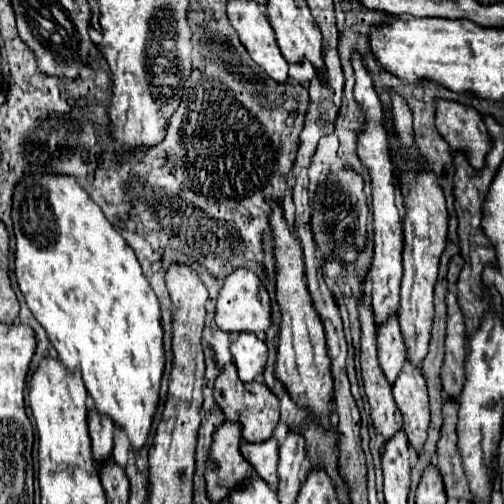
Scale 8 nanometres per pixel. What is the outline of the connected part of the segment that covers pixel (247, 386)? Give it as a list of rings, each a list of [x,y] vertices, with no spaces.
[[[228,363],[220,377],[216,379],[214,385],[214,399],[218,403],[218,407],[222,409],[222,413],[226,415],[228,421],[236,421],[242,423],[242,437],[244,441],[250,443],[262,443],[266,439],[272,437],[276,423],[280,419],[280,401],[276,399],[276,395],[266,387],[266,383],[262,381],[252,381],[252,383],[242,383],[238,379],[238,369],[234,367],[234,363]]]

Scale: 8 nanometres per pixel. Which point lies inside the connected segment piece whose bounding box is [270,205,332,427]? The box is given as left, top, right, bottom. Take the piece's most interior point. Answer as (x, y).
(303, 365)

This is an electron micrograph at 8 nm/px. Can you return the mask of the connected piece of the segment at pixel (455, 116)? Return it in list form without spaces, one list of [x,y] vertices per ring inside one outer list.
[[[438,99],[436,127],[454,151],[464,151],[468,155],[472,167],[484,167],[484,157],[490,151],[490,135],[482,115],[474,107]]]

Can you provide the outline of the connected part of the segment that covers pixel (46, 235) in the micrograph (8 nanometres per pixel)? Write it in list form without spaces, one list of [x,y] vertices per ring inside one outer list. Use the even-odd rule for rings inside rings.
[[[62,175],[62,177],[26,177],[22,179],[22,183],[18,183],[18,187],[14,189],[14,205],[12,205],[12,219],[14,219],[14,233],[16,233],[16,279],[18,279],[18,287],[30,307],[30,311],[34,313],[36,321],[46,329],[50,343],[54,345],[58,359],[68,367],[68,369],[80,369],[80,375],[84,379],[84,385],[90,393],[90,397],[94,399],[96,411],[102,415],[108,415],[120,429],[126,431],[128,439],[130,439],[130,447],[132,451],[142,449],[142,445],[146,443],[148,435],[150,435],[150,425],[152,425],[152,417],[156,413],[158,401],[160,401],[160,379],[164,373],[164,327],[162,327],[162,315],[160,315],[160,301],[156,297],[156,293],[152,291],[148,279],[142,273],[142,267],[136,259],[134,249],[122,239],[122,235],[118,231],[114,231],[114,227],[108,223],[108,219],[104,217],[104,213],[100,211],[100,207],[90,199],[90,195],[74,181],[74,177]]]

